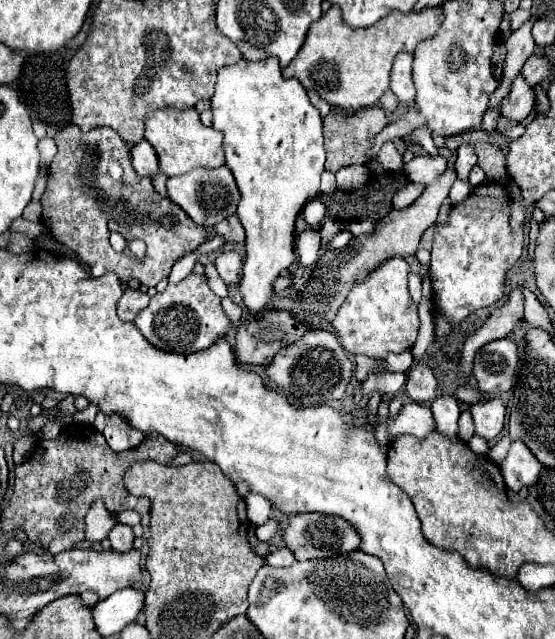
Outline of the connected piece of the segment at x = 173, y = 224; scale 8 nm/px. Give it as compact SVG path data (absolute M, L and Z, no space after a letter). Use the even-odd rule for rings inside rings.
M68 125L60 129L56 135L56 145L58 153L54 161L50 163L48 169L48 185L46 193L42 195L42 221L50 229L52 237L72 249L80 261L84 261L94 277L100 277L108 271L114 271L120 281L130 281L136 279L138 283L146 287L156 287L158 281L168 277L172 265L184 257L186 253L196 251L204 241L206 241L206 229L202 225L196 225L176 203L170 199L160 197L154 191L154 185L150 179L140 179L134 167L132 167L132 157L130 157L130 147L124 145L120 135L114 129L108 127L96 127L90 129L88 133L82 133L76 125ZM110 233L120 233L126 243L140 239L146 243L146 253L142 259L138 259L128 247L122 253L116 253L110 245Z

